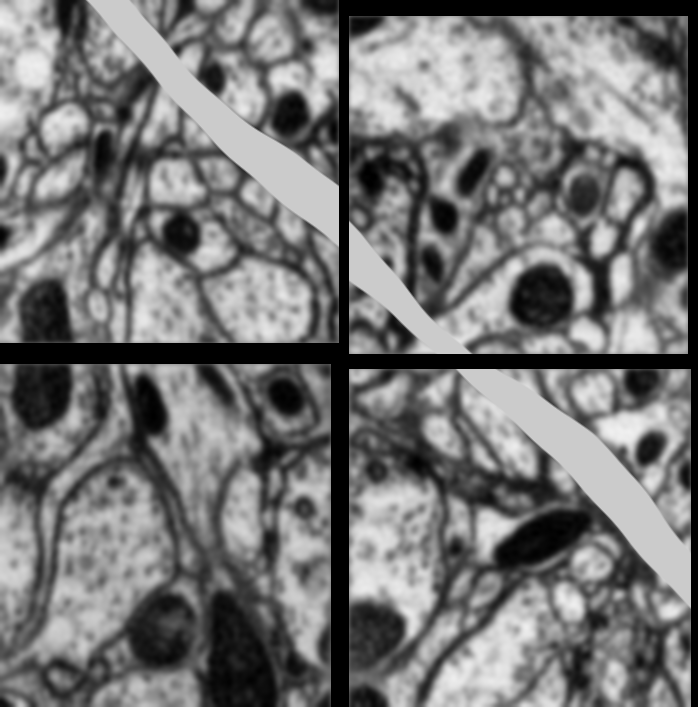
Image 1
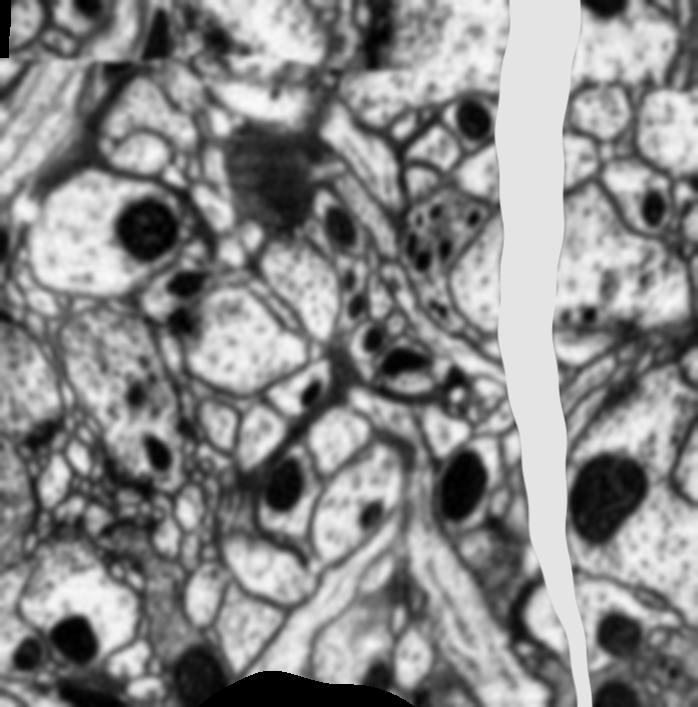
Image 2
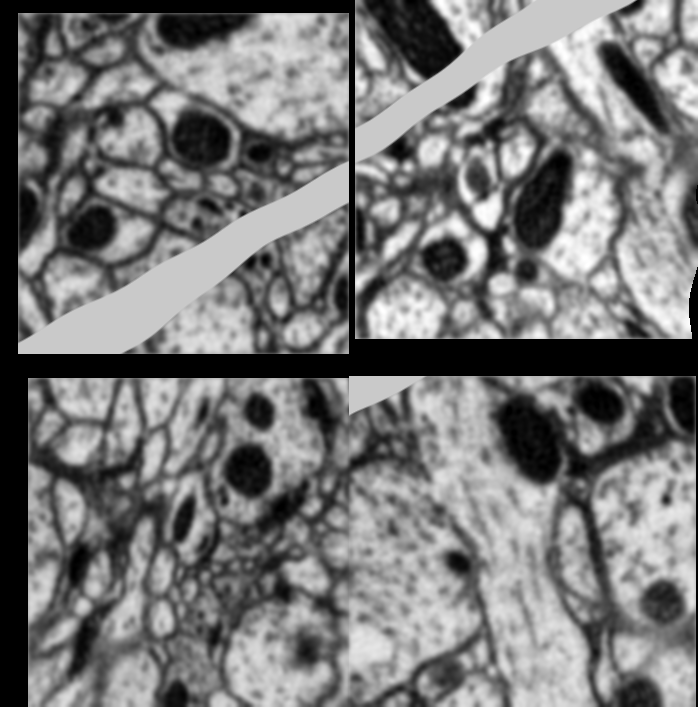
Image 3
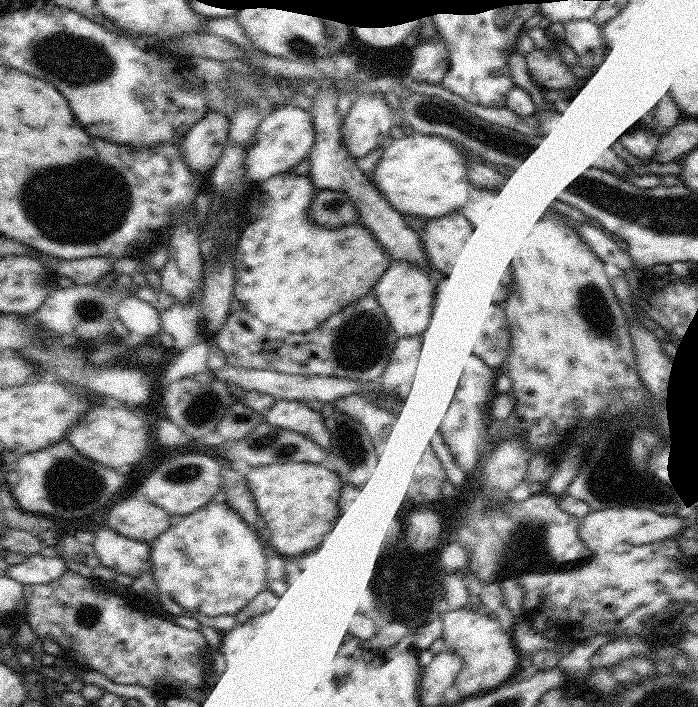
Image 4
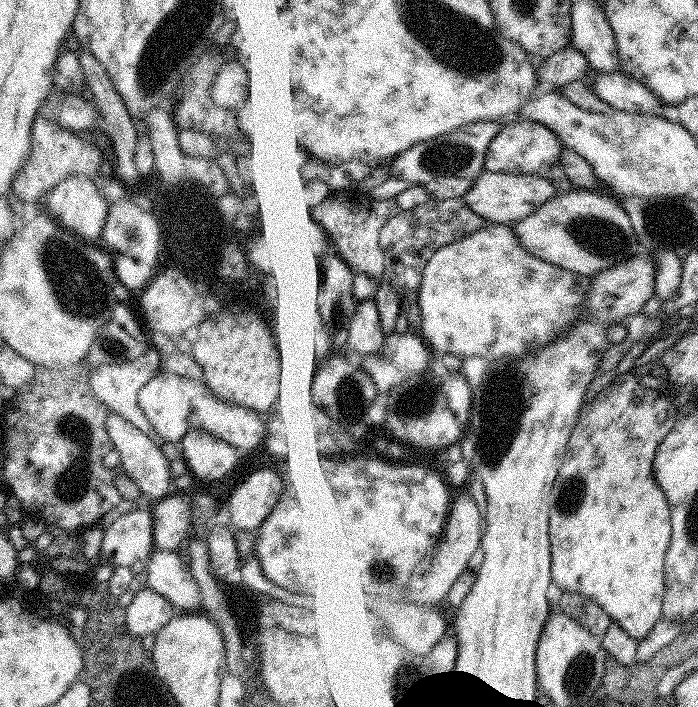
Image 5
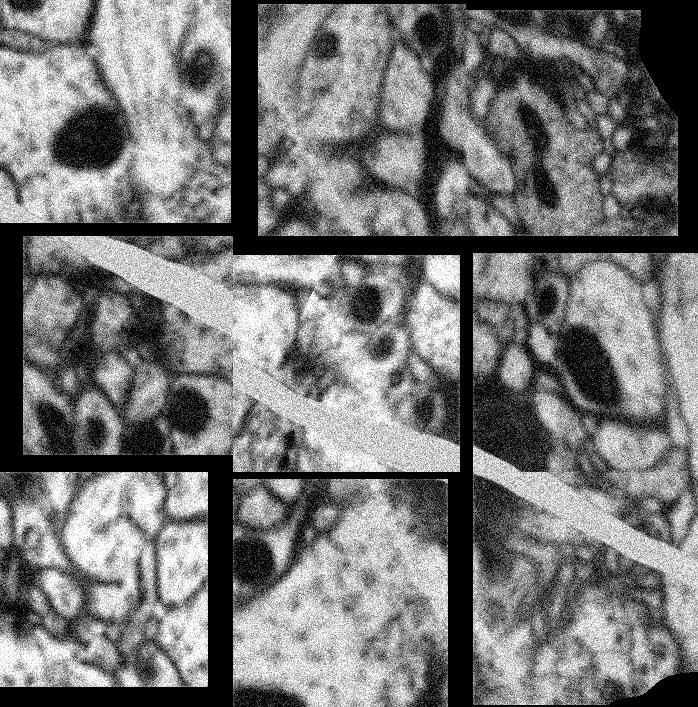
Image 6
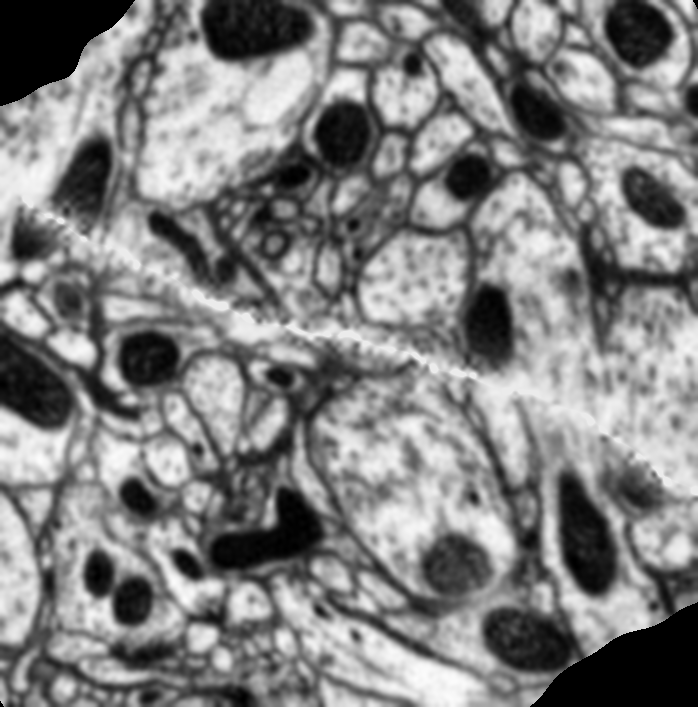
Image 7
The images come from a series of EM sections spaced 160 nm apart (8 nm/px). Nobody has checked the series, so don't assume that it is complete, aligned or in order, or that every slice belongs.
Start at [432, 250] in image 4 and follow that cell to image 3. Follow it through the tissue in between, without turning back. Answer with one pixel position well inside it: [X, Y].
[129, 135]

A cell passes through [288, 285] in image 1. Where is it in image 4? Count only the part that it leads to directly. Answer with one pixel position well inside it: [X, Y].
[292, 280]

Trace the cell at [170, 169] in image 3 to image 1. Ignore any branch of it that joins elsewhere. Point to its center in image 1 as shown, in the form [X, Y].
[224, 175]

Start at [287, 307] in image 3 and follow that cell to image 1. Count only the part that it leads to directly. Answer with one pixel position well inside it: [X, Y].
[290, 223]

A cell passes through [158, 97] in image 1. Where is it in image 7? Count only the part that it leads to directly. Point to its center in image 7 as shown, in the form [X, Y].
[458, 69]

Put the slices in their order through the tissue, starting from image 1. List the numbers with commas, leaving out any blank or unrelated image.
1, 7, 3, 5, 6, 2, 4

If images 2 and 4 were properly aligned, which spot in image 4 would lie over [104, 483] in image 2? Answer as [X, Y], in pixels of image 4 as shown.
[66, 675]

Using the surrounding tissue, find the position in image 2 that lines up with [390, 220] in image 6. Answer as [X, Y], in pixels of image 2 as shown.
[365, 386]

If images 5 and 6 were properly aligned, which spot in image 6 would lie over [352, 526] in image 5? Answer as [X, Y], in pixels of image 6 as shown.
[362, 76]

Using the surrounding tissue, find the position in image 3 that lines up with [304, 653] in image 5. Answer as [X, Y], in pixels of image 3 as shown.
[677, 684]

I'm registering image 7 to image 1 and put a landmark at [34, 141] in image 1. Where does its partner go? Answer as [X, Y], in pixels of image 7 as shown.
[565, 11]

